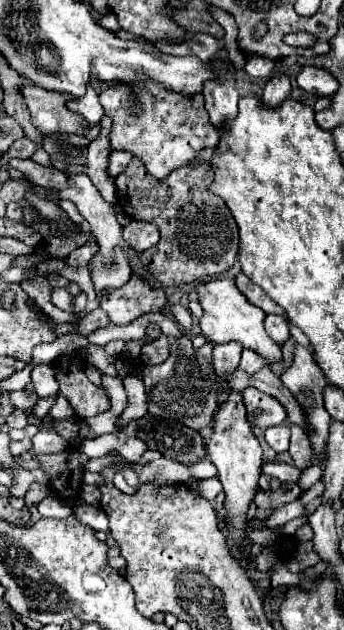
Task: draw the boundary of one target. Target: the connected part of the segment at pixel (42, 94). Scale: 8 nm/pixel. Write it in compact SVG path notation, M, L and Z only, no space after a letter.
M27 84L23 88L23 96L25 96L25 104L29 106L33 126L41 130L43 136L51 136L51 134L83 136L85 130L89 128L89 124L85 124L83 118L79 118L75 112L67 108L67 102L73 100L73 96L69 94Z

